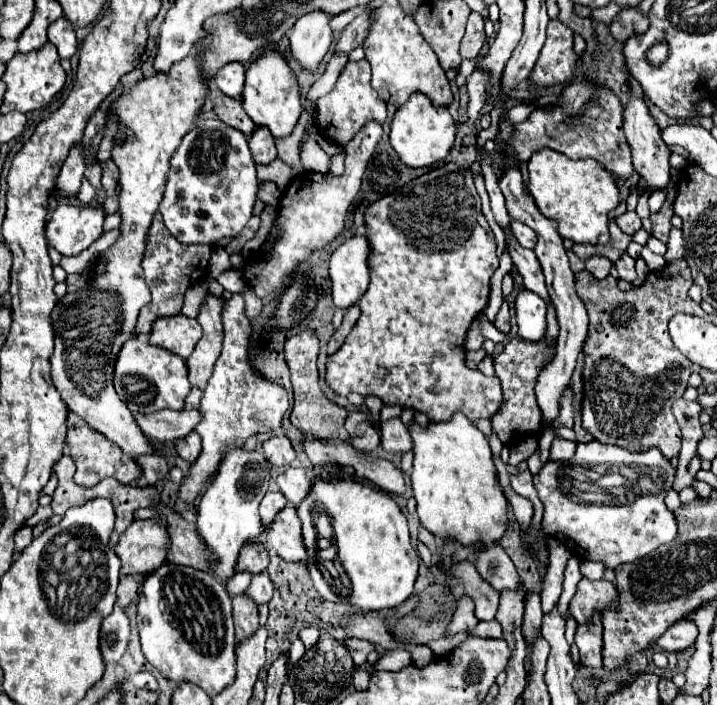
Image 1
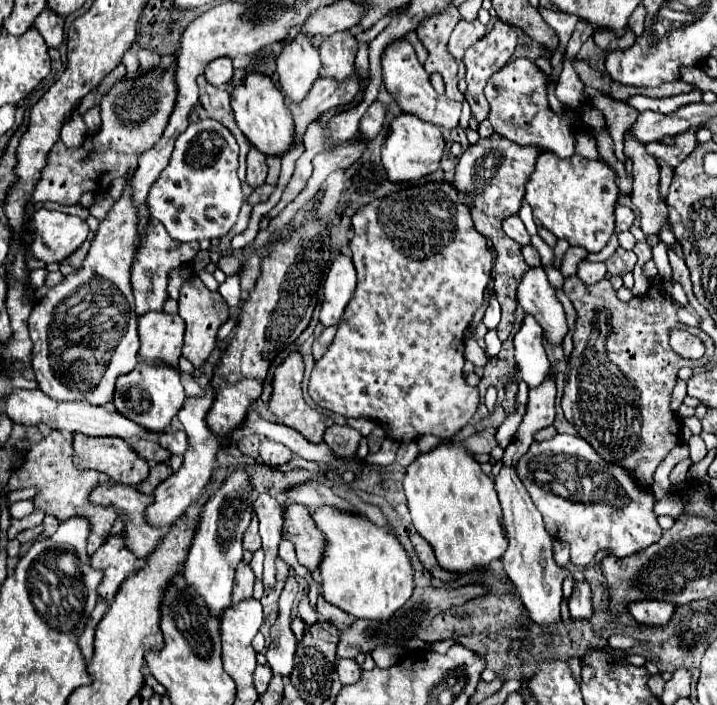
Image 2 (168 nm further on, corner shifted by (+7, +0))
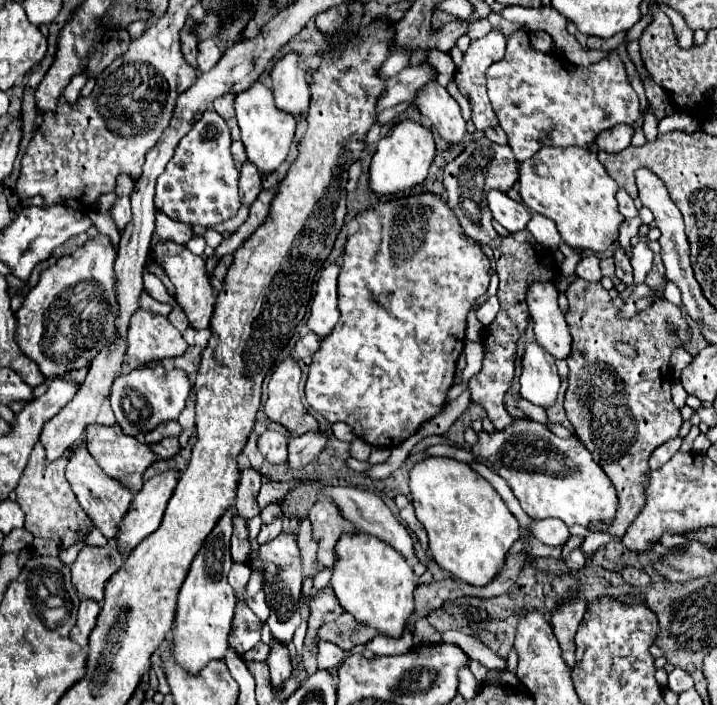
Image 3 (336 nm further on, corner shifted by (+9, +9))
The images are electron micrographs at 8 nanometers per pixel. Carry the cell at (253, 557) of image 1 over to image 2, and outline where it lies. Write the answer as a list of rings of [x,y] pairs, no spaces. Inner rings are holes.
[[[256,516],[252,518],[252,522],[250,522],[250,526],[248,526],[246,534],[244,534],[244,550],[248,550],[248,552],[260,550],[260,536],[258,536],[258,520],[256,520]]]

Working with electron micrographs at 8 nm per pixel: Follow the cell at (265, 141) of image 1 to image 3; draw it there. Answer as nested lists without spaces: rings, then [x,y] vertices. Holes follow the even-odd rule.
[[[246,161],[240,169],[240,201],[242,201],[242,205],[250,207],[256,201],[258,193],[262,191],[260,181],[262,181],[262,175],[258,173],[258,169]]]

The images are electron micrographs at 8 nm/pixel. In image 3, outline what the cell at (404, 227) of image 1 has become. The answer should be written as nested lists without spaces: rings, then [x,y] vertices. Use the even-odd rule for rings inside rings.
[[[422,193],[414,197],[400,197],[390,203],[380,203],[372,209],[378,213],[378,221],[360,221],[360,215],[356,217],[360,223],[360,229],[356,235],[352,235],[344,247],[344,263],[340,269],[338,277],[338,309],[340,309],[340,319],[334,327],[334,331],[320,341],[320,349],[312,355],[312,365],[306,381],[306,401],[310,407],[326,417],[326,421],[336,423],[342,421],[352,427],[354,435],[364,439],[366,443],[374,447],[398,447],[404,439],[414,435],[422,423],[438,415],[444,407],[444,399],[448,389],[454,383],[454,371],[456,371],[456,359],[464,349],[464,329],[466,329],[466,313],[472,307],[474,299],[480,297],[490,283],[490,261],[482,253],[480,245],[474,239],[468,239],[464,235],[464,229],[460,227],[456,215],[450,211],[450,207],[440,201],[440,197]]]

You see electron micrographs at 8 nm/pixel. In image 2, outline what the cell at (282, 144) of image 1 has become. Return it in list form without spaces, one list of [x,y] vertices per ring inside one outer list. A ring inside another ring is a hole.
[[[265,183],[256,188],[247,201],[252,205],[265,202],[270,197],[270,194],[275,191],[276,187],[277,186],[268,185]]]

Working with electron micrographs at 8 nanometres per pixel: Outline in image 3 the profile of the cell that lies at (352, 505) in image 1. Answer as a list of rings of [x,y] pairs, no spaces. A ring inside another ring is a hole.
[[[366,533],[348,535],[338,541],[336,545],[338,561],[334,565],[334,575],[330,585],[344,607],[358,623],[374,627],[376,631],[388,637],[402,637],[408,619],[414,613],[414,589],[416,579],[412,567],[406,563],[396,549],[386,545],[384,541],[370,537]]]

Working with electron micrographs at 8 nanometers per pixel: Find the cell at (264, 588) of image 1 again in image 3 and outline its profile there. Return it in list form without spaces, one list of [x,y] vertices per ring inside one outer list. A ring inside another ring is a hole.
[[[284,513],[276,521],[264,523],[260,529],[260,535],[258,535],[258,543],[266,543],[266,541],[272,541],[274,537],[278,537],[282,533],[282,519],[284,519]]]

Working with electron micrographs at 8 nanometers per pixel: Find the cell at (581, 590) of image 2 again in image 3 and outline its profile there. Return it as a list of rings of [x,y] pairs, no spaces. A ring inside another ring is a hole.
[[[576,547],[576,549],[564,559],[566,569],[582,569],[582,567],[584,567],[584,561],[586,561],[586,553],[584,553],[580,547]]]

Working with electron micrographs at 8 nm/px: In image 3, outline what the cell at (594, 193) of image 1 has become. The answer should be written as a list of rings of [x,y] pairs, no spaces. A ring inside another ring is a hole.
[[[540,147],[534,157],[520,163],[518,173],[520,197],[532,211],[556,223],[566,245],[572,249],[602,253],[616,243],[618,227],[624,221],[614,197],[618,185],[608,177],[596,153],[580,147]],[[540,165],[544,165],[544,173],[538,173]]]

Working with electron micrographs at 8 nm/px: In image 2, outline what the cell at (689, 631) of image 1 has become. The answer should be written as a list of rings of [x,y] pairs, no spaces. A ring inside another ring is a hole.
[[[644,600],[630,604],[630,614],[646,626],[666,626],[670,622],[670,616],[674,616],[676,606],[670,602],[656,602],[656,600]]]

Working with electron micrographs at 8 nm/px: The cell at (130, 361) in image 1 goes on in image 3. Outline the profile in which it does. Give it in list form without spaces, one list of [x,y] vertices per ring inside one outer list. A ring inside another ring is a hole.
[[[162,365],[156,367],[140,367],[130,371],[128,375],[120,375],[112,385],[112,409],[116,415],[116,423],[124,433],[136,437],[138,433],[148,433],[156,429],[160,423],[170,419],[178,419],[178,415],[186,409],[188,397],[192,391],[192,383],[188,381],[182,369],[166,371]]]

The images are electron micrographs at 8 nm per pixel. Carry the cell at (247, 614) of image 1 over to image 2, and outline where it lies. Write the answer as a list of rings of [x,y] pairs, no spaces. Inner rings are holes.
[[[240,562],[236,568],[236,580],[232,590],[232,604],[238,604],[246,598],[252,598],[252,586],[254,586],[254,572],[250,564]]]

